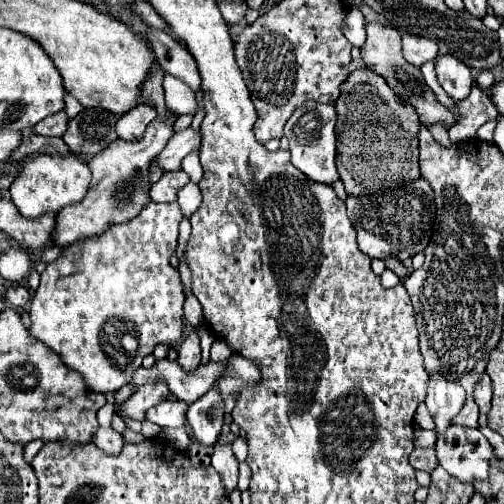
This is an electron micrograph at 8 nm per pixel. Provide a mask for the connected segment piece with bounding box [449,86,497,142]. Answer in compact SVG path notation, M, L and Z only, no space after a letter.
M475 86L471 90L471 94L467 96L467 100L457 102L457 114L459 120L457 124L449 130L449 138L451 142L463 142L463 140L473 140L475 132L489 120L497 118L497 108L491 102L491 98L479 88Z

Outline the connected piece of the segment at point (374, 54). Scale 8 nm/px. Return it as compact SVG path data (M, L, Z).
M369 22L367 24L367 40L361 48L361 56L363 56L363 62L369 70L373 70L375 74L383 76L385 82L391 86L391 90L397 92L399 98L403 98L405 102L409 102L415 112L419 114L419 120L423 126L431 128L433 124L441 124L445 130L449 130L453 124L455 124L455 116L453 112L443 106L435 92L425 84L423 80L423 74L419 68L415 68L413 64L409 64L405 58L403 58L403 52L401 52L401 32L395 30L395 28L385 28L383 24L377 24L377 22Z

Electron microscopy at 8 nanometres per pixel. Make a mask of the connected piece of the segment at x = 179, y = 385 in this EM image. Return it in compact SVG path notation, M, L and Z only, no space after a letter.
M163 358L155 360L153 366L145 368L139 366L139 370L133 376L133 384L139 388L143 384L155 384L165 382L169 386L169 392L175 394L179 400L193 404L199 400L215 382L215 378L225 370L225 362L209 362L205 366L199 366L195 372L185 374L175 362Z

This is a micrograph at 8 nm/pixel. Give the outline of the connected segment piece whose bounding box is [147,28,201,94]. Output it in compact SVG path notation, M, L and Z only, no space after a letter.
M147 28L147 38L153 46L153 54L165 72L171 72L175 78L183 80L195 94L201 88L201 76L195 64L195 58L183 48L179 40L175 40L165 30Z

